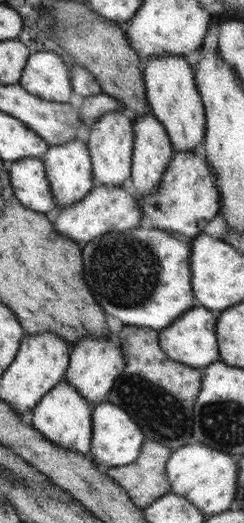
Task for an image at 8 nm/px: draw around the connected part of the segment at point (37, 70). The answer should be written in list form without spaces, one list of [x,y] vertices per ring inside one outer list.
[[[36,52],[36,54],[31,54],[26,63],[25,70],[22,71],[19,83],[28,92],[34,93],[35,96],[42,97],[45,100],[64,104],[70,102],[73,85],[71,78],[68,78],[68,66],[62,62],[60,56],[56,56],[52,52]]]

